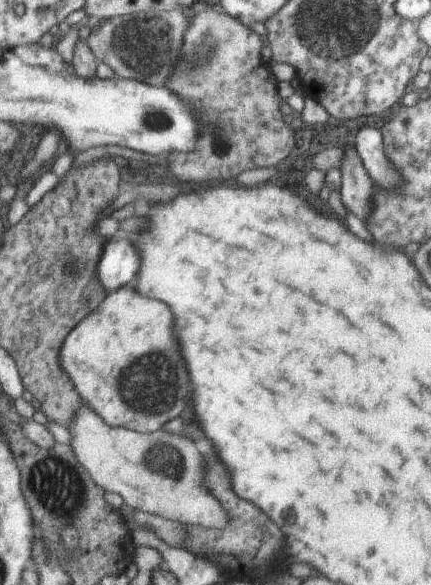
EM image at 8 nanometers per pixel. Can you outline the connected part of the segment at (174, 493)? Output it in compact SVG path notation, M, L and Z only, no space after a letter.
M89 406L76 412L69 432L74 453L94 483L105 492L119 494L131 508L211 529L223 529L228 525L228 512L204 487L203 453L211 449L209 439L203 437L193 441L169 431L140 433L111 426Z

